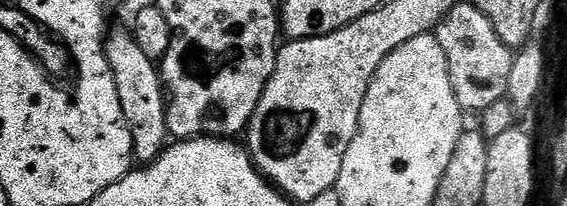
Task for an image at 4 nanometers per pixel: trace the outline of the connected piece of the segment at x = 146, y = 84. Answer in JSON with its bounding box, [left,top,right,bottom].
[103,25,169,163]

